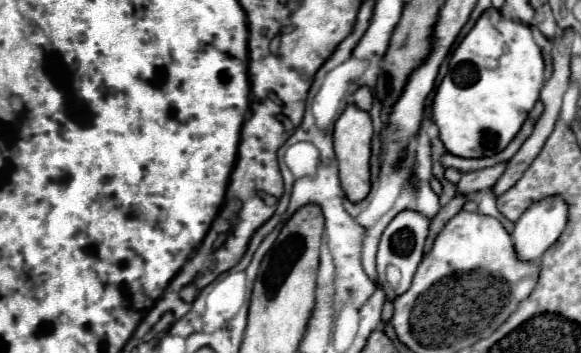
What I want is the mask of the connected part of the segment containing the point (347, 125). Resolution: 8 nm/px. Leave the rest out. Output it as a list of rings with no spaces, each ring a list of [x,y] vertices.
[[[348,105],[334,125],[334,151],[340,167],[340,185],[352,203],[360,203],[370,193],[370,155],[372,155],[372,121],[366,111]]]

